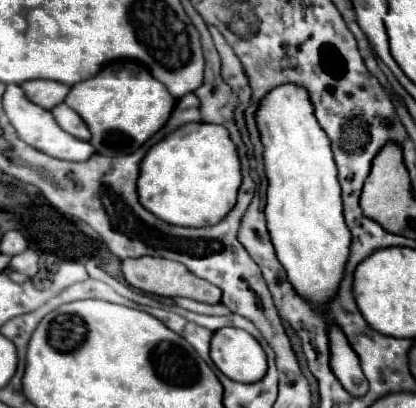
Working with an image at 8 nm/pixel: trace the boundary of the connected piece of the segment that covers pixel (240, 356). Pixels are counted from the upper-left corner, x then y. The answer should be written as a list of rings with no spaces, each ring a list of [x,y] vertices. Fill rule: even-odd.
[[[225,327],[213,333],[211,359],[223,375],[241,383],[257,383],[267,371],[261,345],[247,331],[237,327]]]

